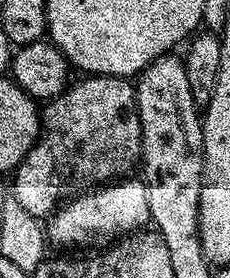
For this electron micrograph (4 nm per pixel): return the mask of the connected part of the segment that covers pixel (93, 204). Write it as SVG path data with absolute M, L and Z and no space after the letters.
M126 177L121 181L111 181L97 189L75 194L49 216L48 222L50 222L48 239L51 244L59 243L62 247L82 247L85 243L106 245L111 241L117 241L145 228L150 223L146 184L141 178Z

